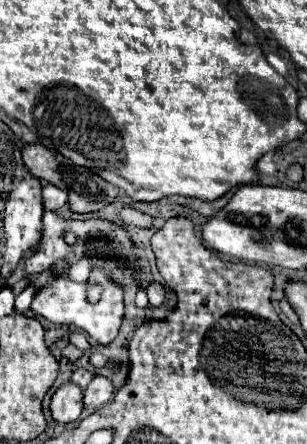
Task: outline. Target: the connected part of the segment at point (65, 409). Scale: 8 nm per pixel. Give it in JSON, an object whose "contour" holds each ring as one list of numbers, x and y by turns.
{"contour":[[63,383,51,397,51,417,57,423,71,423,83,411,83,389,75,383]]}

